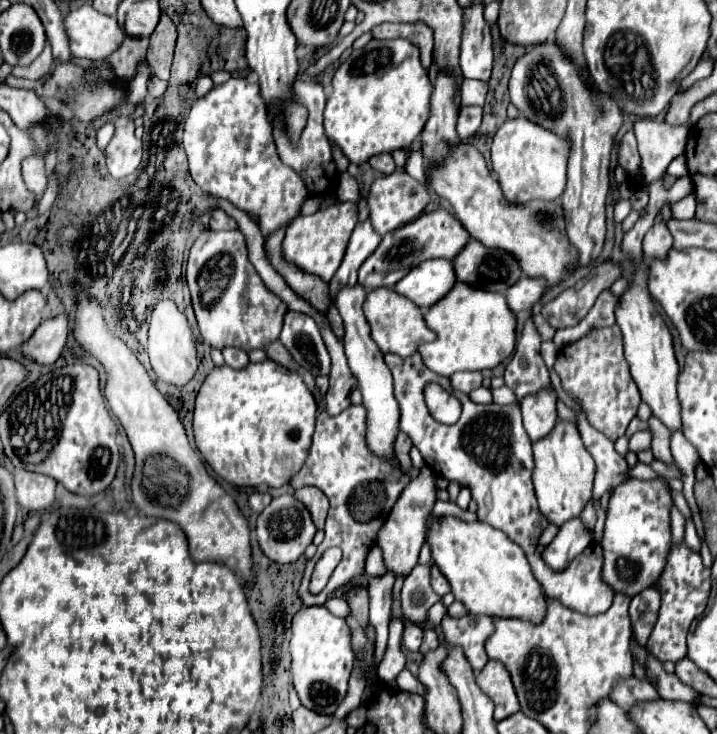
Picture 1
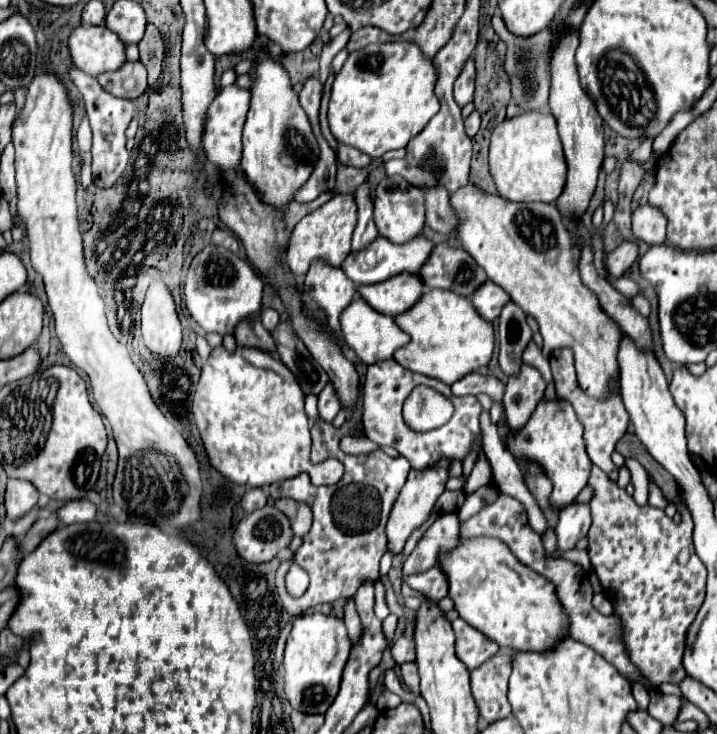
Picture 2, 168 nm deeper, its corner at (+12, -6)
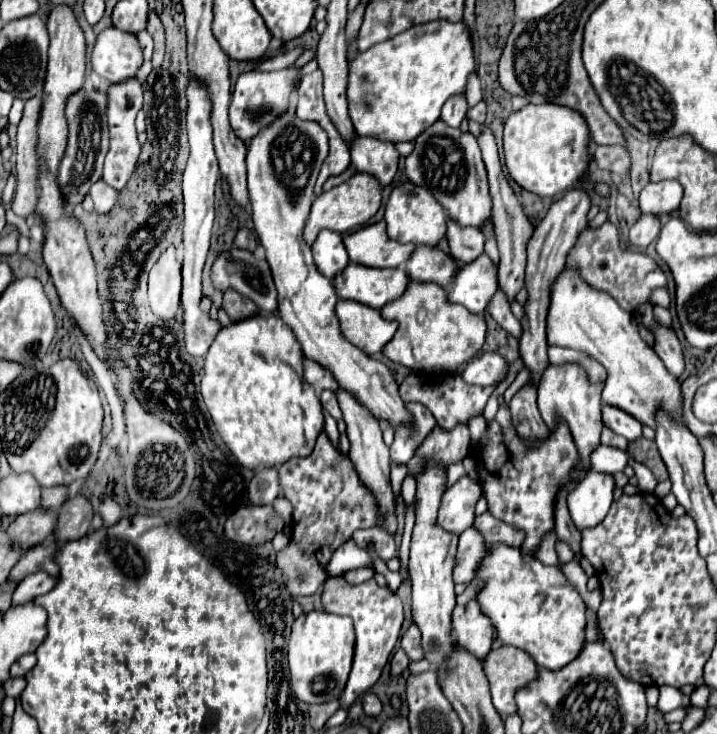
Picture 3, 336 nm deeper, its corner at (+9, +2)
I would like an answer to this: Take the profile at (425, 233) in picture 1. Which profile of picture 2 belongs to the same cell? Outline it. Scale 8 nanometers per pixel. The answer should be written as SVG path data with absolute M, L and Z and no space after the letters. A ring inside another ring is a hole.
M424 235L412 237L412 241L406 241L404 245L396 245L384 237L376 237L376 241L372 245L368 245L364 251L352 253L348 259L344 259L344 265L340 269L356 285L372 285L372 283L386 281L398 273L404 273L404 271L418 273L420 265L424 265L424 261L428 261L428 253L432 253L432 249L434 249L434 241L430 241Z

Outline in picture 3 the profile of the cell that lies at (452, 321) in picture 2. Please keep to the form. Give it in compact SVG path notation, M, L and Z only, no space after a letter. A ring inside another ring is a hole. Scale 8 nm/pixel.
M411 281L407 285L407 293L387 303L381 309L381 315L385 319L399 323L397 333L385 345L385 349L381 349L381 353L393 363L399 363L419 373L435 373L435 375L451 373L459 365L467 363L483 347L485 341L487 325L483 315L475 315L463 309L463 305L449 303L447 291L441 289L439 285Z

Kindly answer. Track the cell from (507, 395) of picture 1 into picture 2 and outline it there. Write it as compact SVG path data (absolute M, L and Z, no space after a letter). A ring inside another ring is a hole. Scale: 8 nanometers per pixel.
M540 401L526 429L522 429L520 433L514 433L508 427L508 433L502 439L504 439L506 451L510 451L514 459L540 465L542 473L552 481L552 493L550 493L552 509L558 509L558 511L564 509L586 487L592 461L586 455L586 447L582 439L582 425L570 403Z

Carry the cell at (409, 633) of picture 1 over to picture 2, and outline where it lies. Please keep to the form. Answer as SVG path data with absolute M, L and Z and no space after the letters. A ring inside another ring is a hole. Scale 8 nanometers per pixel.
M400 637L394 641L392 645L392 657L398 665L406 663L406 661L414 661L416 657L416 643L410 637Z

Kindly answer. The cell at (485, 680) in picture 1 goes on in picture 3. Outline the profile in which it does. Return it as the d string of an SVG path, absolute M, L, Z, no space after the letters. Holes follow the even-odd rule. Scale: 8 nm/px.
M509 645L493 649L485 659L483 669L491 685L491 697L497 713L501 717L515 715L515 693L539 677L535 661L525 651Z

